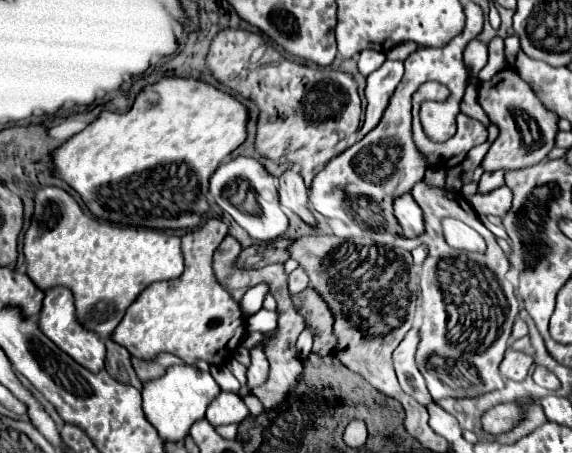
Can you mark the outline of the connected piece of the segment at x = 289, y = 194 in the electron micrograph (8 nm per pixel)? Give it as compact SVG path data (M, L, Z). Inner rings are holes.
M288 170L280 176L280 202L282 206L290 208L302 222L306 222L308 226L316 228L318 220L314 218L314 214L308 208L308 188L304 186L304 180L300 178L300 174Z

